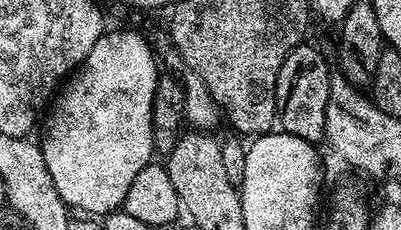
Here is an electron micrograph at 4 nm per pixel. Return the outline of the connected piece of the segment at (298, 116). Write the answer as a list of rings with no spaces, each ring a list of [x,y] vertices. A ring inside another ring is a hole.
[[[302,44],[291,48],[291,52],[287,52],[287,60],[283,60],[283,68],[279,68],[275,84],[277,122],[284,133],[317,144],[325,136],[331,69],[329,70],[328,64],[325,63],[324,56],[309,45]]]

